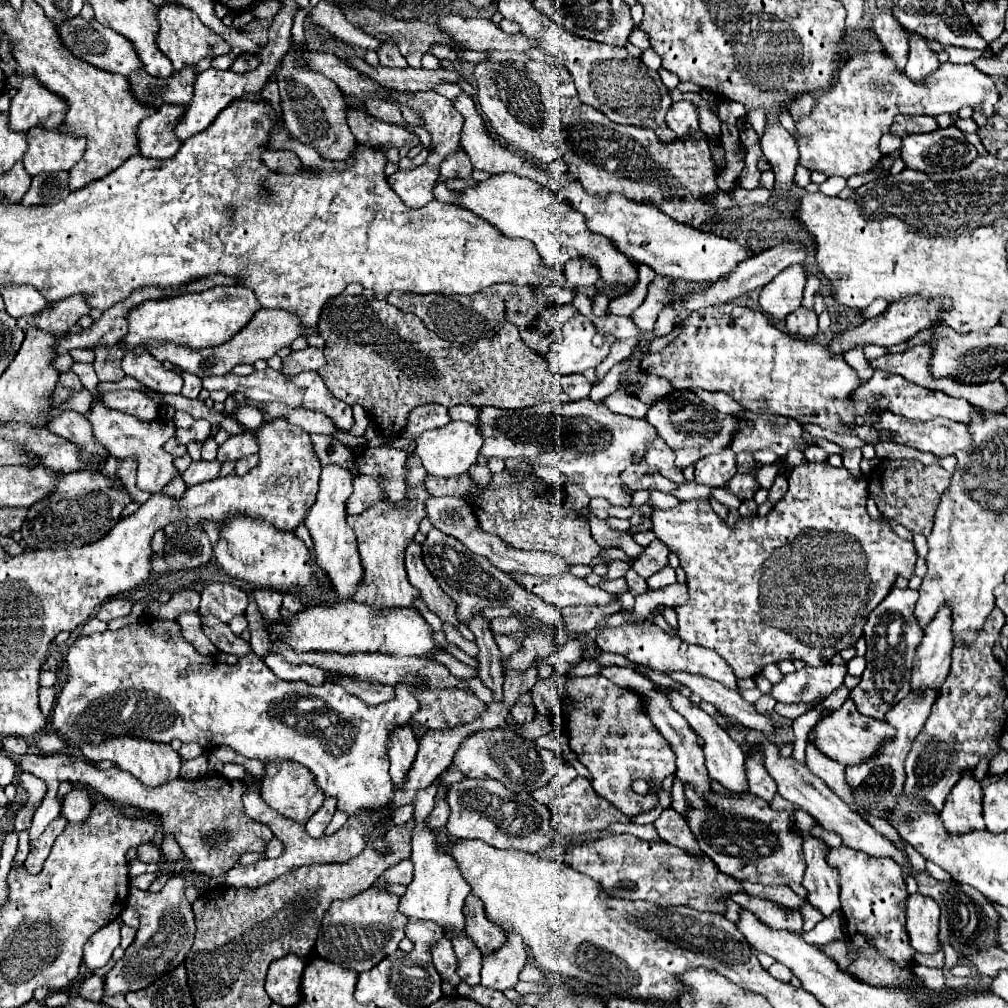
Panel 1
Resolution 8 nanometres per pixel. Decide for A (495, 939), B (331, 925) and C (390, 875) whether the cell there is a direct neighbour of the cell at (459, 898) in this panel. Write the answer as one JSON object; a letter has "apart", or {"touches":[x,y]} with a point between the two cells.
{"A":{"touches":[465,913]},"B":{"touches":[398,909]},"C":{"touches":[413,871]}}

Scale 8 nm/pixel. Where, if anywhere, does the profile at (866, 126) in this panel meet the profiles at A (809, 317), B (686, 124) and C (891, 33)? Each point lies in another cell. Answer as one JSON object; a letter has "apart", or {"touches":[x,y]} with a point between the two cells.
{"A":"apart","B":"apart","C":{"touches":[882,50]}}

